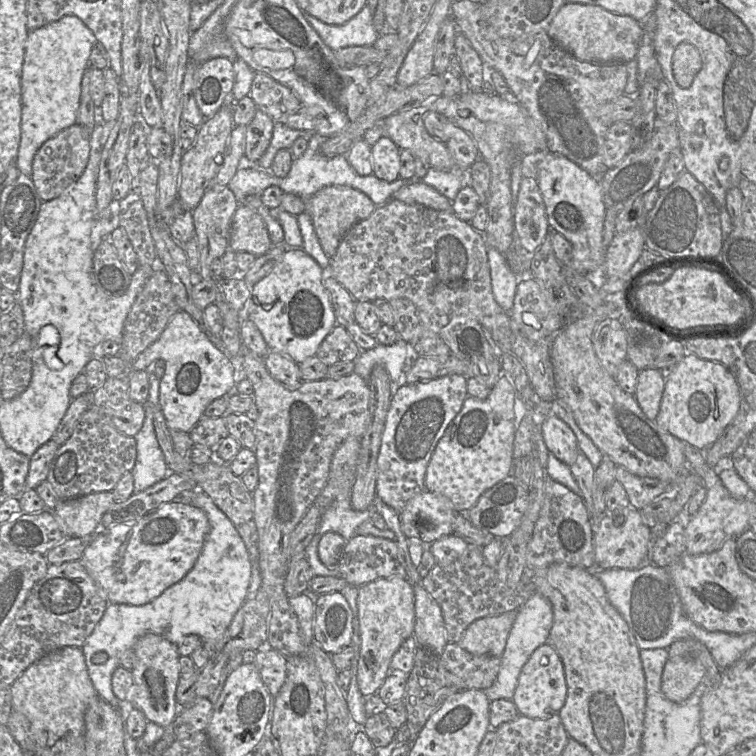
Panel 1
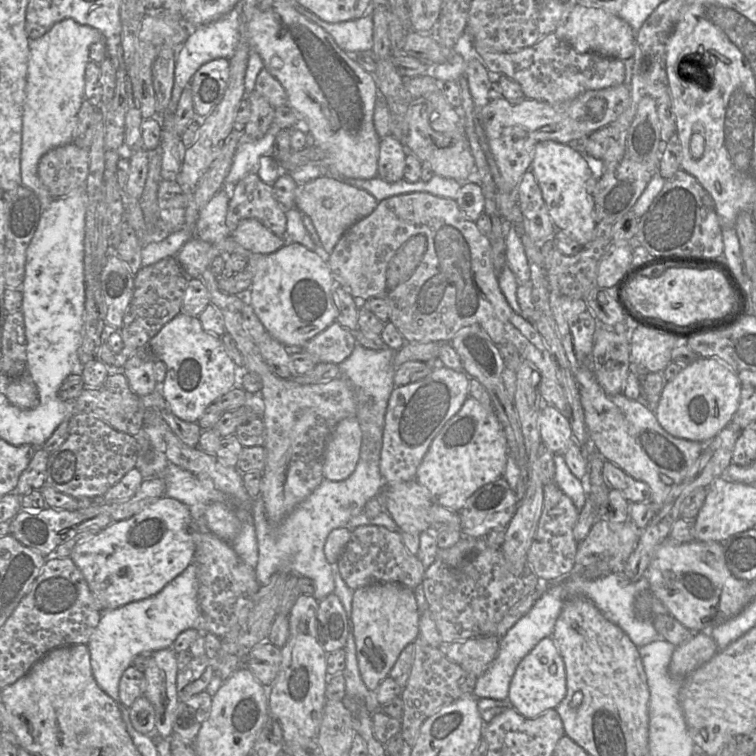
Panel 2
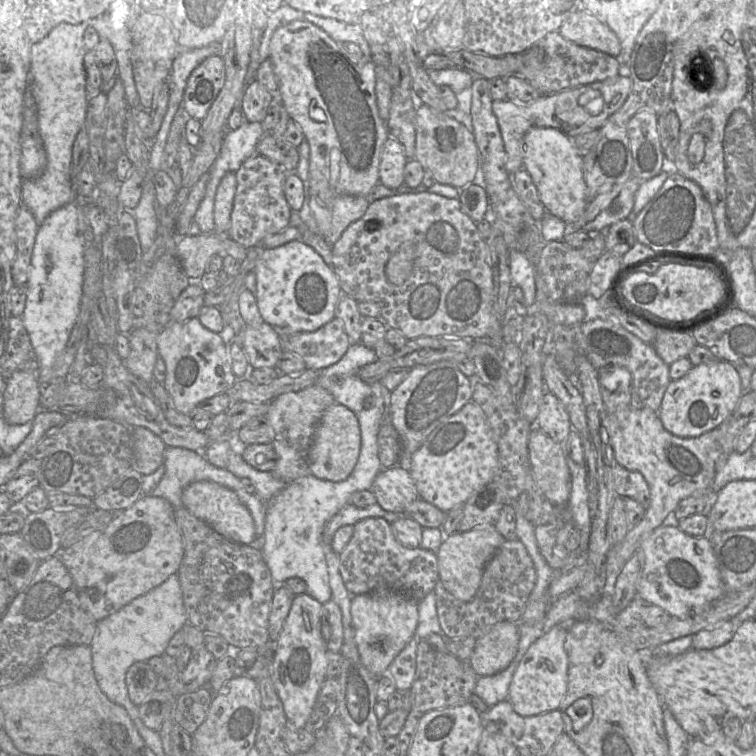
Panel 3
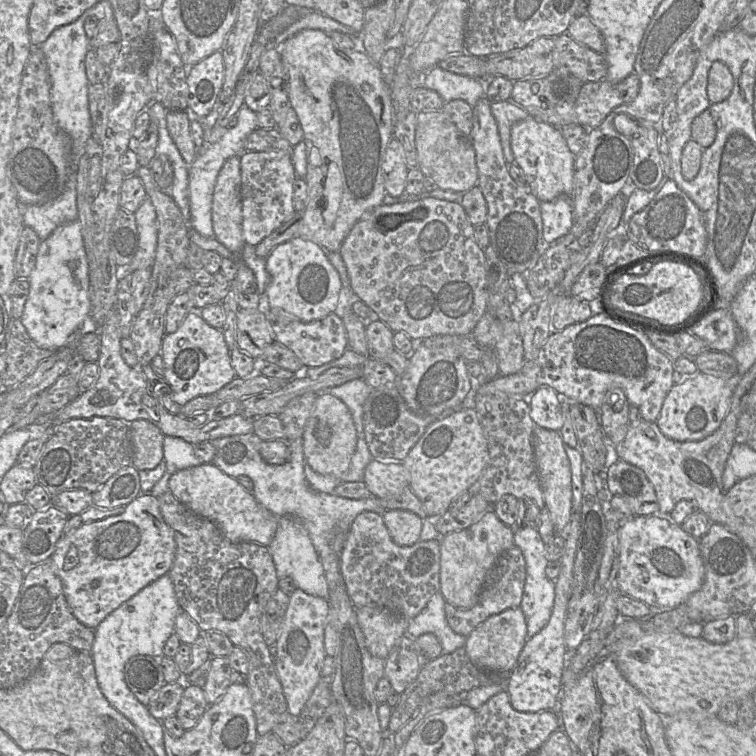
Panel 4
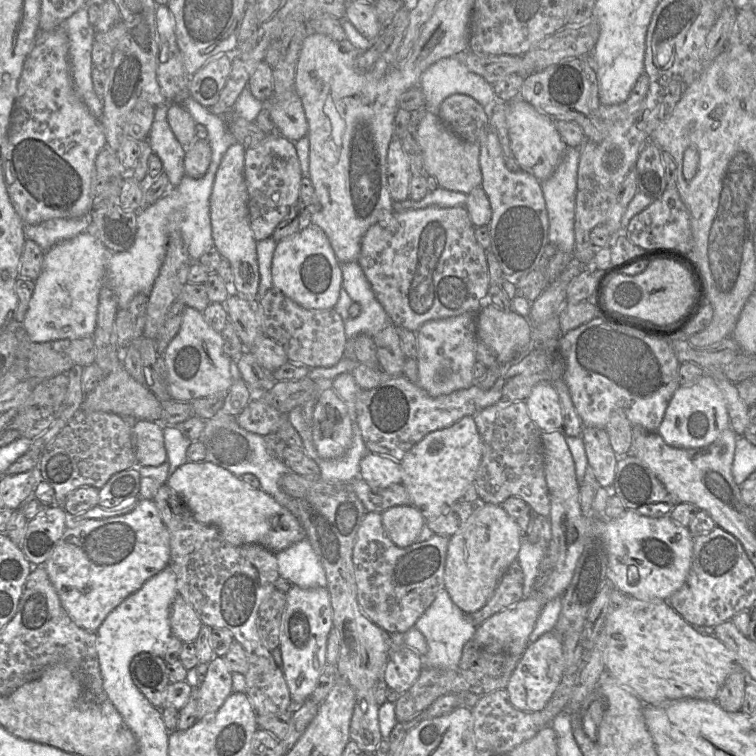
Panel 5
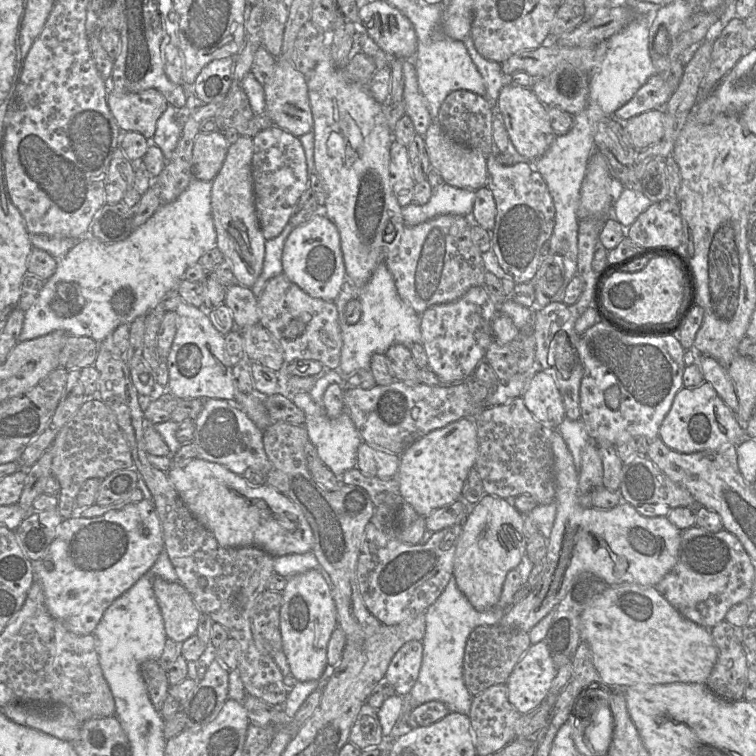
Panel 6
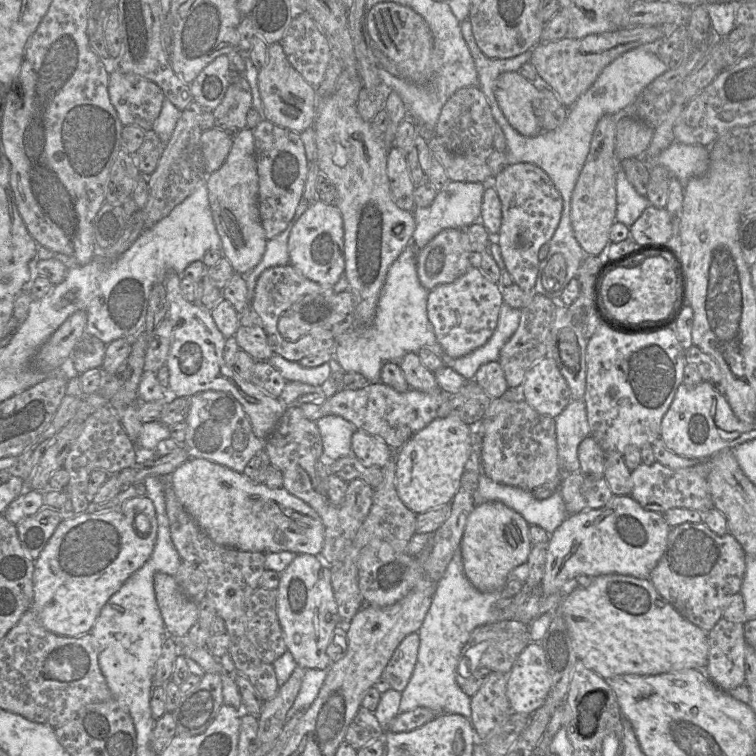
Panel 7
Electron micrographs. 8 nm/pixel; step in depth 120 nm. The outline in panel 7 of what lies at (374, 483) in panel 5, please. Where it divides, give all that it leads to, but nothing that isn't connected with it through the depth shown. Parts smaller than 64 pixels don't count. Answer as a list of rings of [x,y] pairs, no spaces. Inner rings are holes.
[[[357,429],[352,435],[352,454],[365,467],[384,467],[395,455],[382,439]]]

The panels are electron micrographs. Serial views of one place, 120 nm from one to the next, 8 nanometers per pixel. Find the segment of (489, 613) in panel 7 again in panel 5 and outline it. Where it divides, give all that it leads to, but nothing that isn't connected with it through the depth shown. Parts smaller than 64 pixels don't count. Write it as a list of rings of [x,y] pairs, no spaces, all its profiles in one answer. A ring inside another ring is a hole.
[[[440,590],[429,608],[417,620],[414,627],[425,637],[428,651],[424,658],[424,666],[440,669],[453,669],[459,664],[464,645],[473,639],[477,627],[473,625],[467,616],[456,606],[449,593]]]

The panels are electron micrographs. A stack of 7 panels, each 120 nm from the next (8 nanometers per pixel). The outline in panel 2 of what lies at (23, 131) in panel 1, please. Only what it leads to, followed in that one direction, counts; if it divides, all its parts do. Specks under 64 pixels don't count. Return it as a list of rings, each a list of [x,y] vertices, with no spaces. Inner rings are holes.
[[[73,19],[62,20],[40,38],[29,40],[20,149],[21,184],[29,189],[34,189],[34,180],[38,182],[38,164],[42,156],[74,140],[78,113],[85,99],[85,69],[90,61],[89,48],[93,43],[104,43],[102,34],[90,26],[78,24]]]

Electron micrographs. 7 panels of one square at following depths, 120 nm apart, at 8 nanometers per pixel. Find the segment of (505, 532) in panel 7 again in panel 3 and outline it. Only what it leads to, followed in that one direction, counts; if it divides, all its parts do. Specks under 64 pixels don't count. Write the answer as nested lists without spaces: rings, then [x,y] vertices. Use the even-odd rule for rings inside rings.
[[[495,524],[482,525],[468,532],[455,532],[444,536],[437,551],[440,582],[458,600],[471,601],[479,589],[486,564],[505,541],[506,539],[495,528]]]

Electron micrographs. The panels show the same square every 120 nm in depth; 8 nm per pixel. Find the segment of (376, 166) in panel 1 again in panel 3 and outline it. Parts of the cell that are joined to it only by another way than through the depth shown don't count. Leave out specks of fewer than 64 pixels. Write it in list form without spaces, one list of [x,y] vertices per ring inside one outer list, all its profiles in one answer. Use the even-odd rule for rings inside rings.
[[[389,137],[383,147],[379,166],[379,183],[389,189],[404,185],[404,169],[408,162],[402,145]]]

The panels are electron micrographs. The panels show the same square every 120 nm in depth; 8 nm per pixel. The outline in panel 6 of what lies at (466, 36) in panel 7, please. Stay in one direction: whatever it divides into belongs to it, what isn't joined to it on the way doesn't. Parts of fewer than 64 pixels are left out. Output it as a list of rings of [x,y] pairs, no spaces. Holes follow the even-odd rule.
[[[470,35],[464,38],[463,43],[471,60],[483,79],[483,83],[486,88],[486,96],[484,98],[492,107],[494,103],[497,103],[502,87],[508,83],[508,78],[511,76],[503,74],[500,63],[483,58],[476,51]]]

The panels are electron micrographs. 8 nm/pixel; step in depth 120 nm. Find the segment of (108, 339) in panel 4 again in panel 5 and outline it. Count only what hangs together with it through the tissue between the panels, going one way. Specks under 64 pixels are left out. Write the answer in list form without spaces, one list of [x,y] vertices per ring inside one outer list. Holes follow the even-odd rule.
[[[124,365],[104,376],[96,388],[85,395],[81,409],[88,412],[109,412],[122,417],[134,417],[137,420],[154,422],[160,422],[162,418],[162,403],[146,385],[136,381]],[[261,398],[251,399],[244,410],[236,416],[237,423],[243,429],[261,436],[275,433],[287,420],[287,413],[278,411]]]

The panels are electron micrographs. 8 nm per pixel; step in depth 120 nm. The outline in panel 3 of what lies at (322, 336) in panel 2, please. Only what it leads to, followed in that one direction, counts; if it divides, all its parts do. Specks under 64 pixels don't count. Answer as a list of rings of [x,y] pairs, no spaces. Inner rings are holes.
[[[336,317],[312,332],[291,329],[277,332],[283,351],[300,356],[307,368],[316,371],[337,363],[352,344],[342,320]]]

